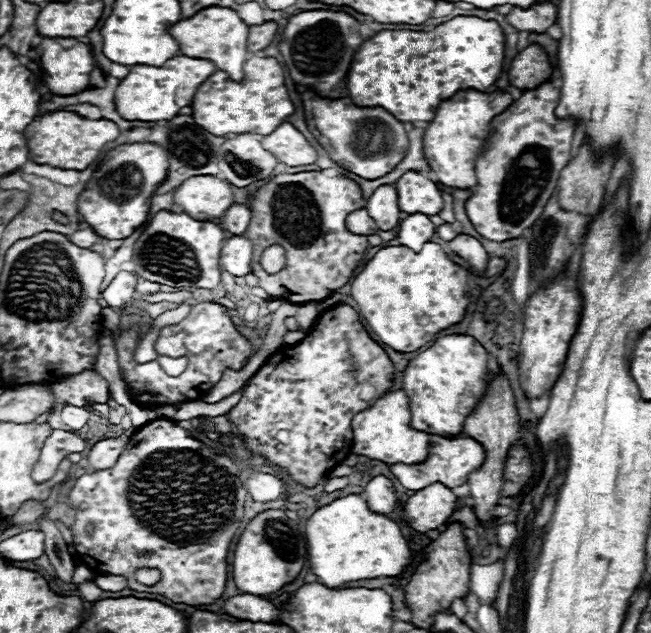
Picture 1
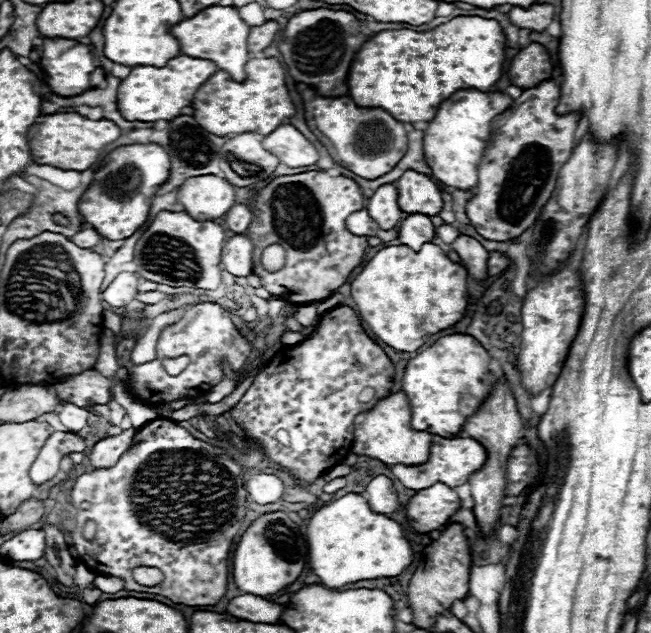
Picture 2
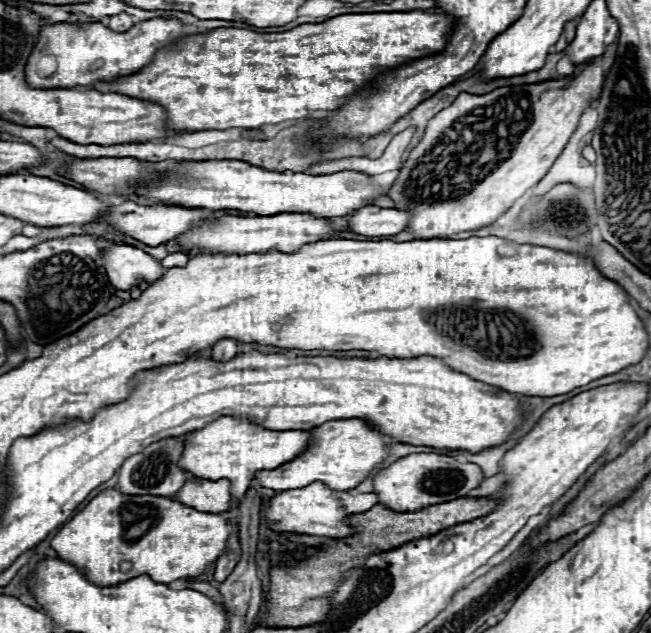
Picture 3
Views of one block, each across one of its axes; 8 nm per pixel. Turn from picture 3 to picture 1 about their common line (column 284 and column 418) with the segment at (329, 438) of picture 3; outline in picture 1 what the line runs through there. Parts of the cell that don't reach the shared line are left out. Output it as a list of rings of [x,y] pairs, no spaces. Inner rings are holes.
[[[430,436],[430,450],[428,458],[420,464],[392,464],[390,472],[398,478],[398,482],[408,490],[422,490],[428,484],[440,482],[448,488],[456,488],[466,484],[468,474],[474,472],[484,464],[484,448],[476,444],[472,438],[442,438],[442,436]]]

